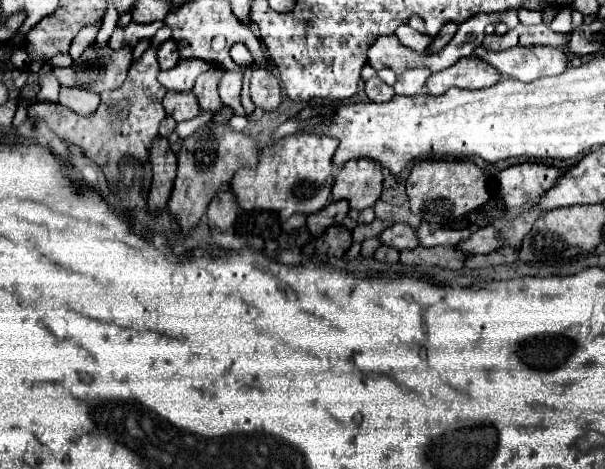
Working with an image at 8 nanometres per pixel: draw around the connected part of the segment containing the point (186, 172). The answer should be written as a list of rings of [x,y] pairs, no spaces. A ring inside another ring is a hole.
[[[210,121],[182,141],[178,153],[178,175],[174,179],[174,189],[168,203],[174,219],[182,225],[182,235],[188,235],[190,229],[198,225],[216,191],[232,181],[238,167],[256,167],[258,155],[260,149],[256,139],[230,129],[228,123]]]

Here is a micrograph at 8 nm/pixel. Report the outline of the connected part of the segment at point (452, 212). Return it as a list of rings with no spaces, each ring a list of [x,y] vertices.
[[[422,159],[416,161],[406,179],[406,193],[410,197],[410,209],[428,223],[440,225],[442,219],[462,217],[488,199],[486,175],[474,161],[454,161],[454,159]]]

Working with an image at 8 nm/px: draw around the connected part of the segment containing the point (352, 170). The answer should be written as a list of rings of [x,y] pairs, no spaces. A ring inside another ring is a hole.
[[[368,157],[352,159],[336,173],[332,187],[334,199],[348,199],[352,209],[366,209],[380,199],[384,169]]]

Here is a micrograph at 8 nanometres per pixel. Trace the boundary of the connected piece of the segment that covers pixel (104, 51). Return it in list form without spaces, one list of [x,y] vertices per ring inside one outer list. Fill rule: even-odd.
[[[106,45],[88,47],[80,59],[66,69],[56,69],[60,85],[78,87],[92,93],[104,93],[118,89],[132,65],[132,47],[124,45],[114,51]]]

